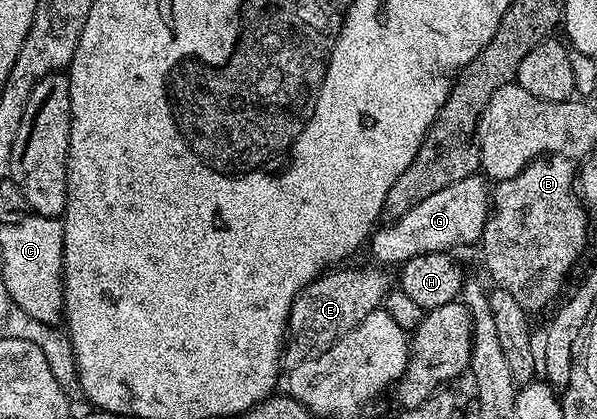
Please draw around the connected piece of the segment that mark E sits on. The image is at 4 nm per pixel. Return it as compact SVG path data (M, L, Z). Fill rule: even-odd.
M366 267L363 271L337 271L319 274L294 298L288 324L288 346L284 351L287 368L294 367L300 360L329 347L341 335L349 333L361 319L368 317L368 313L381 308L392 290L389 277L374 267Z

